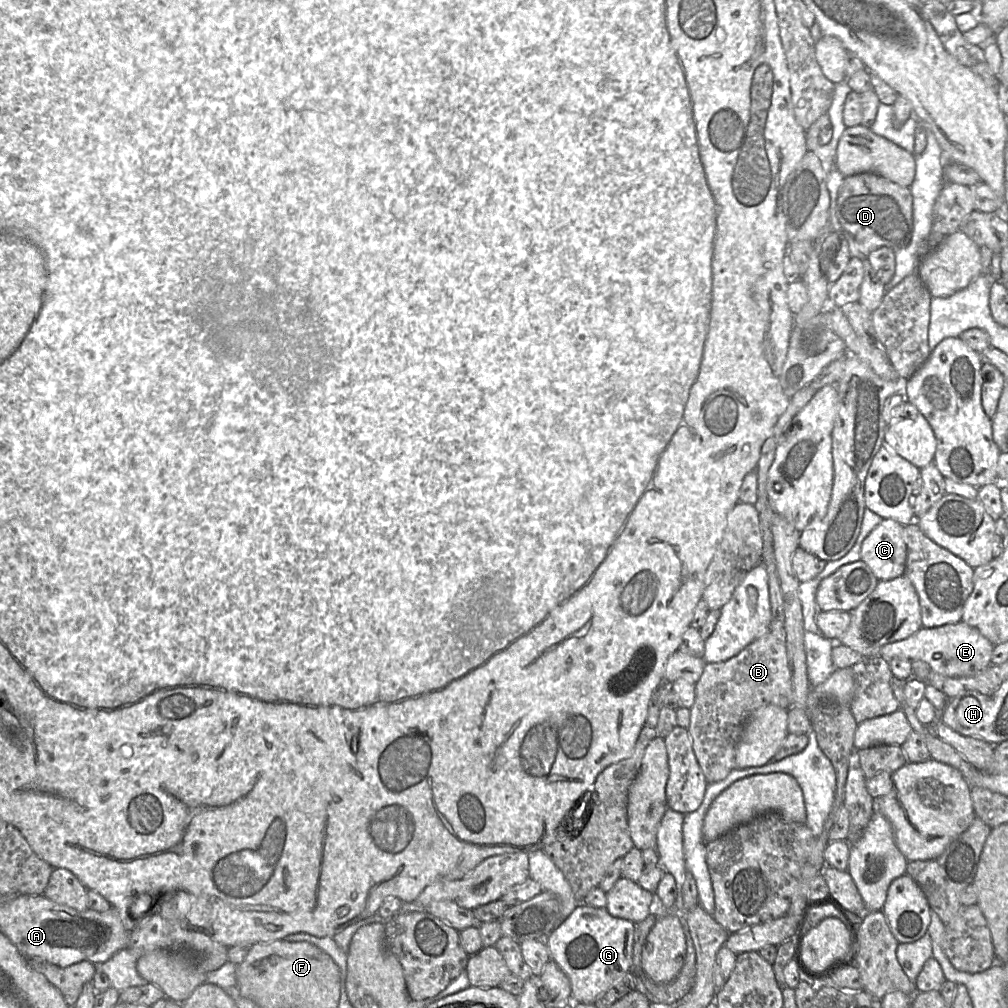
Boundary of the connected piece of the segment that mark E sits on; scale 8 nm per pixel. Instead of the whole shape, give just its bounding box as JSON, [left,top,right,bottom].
[876,621,994,677]

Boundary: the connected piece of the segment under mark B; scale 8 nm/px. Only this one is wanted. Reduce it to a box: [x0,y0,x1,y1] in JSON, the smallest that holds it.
[688,493,792,783]

